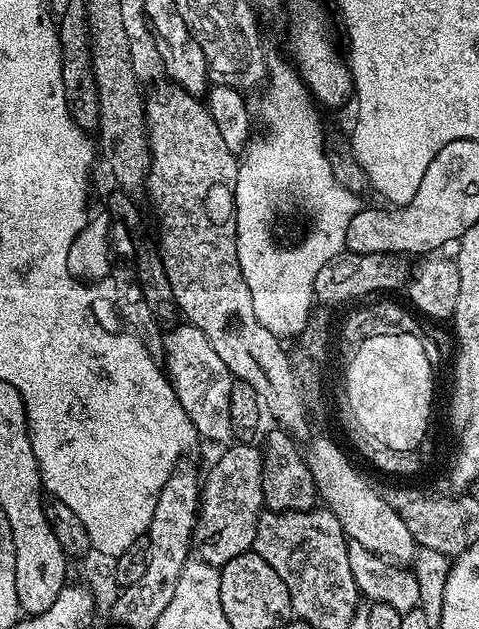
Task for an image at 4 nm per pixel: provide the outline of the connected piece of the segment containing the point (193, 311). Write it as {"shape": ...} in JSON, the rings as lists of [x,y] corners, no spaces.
{"shape":[[[162,84],[155,90],[158,91],[145,99],[146,132],[149,134],[151,155],[150,171],[147,174],[144,194],[150,197],[150,202],[154,205],[154,214],[158,217],[158,238],[162,241],[163,246],[161,246],[160,250],[162,263],[164,264],[164,272],[168,272],[168,284],[172,284],[172,296],[176,296],[179,315],[181,315],[189,325],[200,328],[200,332],[204,332],[208,344],[212,344],[212,349],[216,351],[216,356],[220,356],[220,360],[224,360],[224,364],[237,381],[252,384],[252,388],[256,392],[259,402],[262,403],[265,413],[269,415],[269,417],[271,414],[271,416],[278,421],[275,423],[277,423],[282,430],[287,434],[293,431],[301,432],[308,426],[308,420],[306,420],[308,406],[304,401],[304,391],[294,378],[294,373],[290,367],[290,355],[287,347],[283,345],[279,338],[272,332],[268,332],[268,328],[264,328],[260,324],[260,320],[256,320],[256,312],[252,308],[252,292],[240,272],[240,260],[238,259],[238,225],[234,219],[234,185],[238,179],[239,159],[232,152],[228,152],[228,144],[224,144],[224,140],[220,136],[220,131],[216,129],[216,120],[212,120],[212,116],[206,110],[205,105],[203,105],[195,95],[186,94],[181,88],[173,84]]]}

